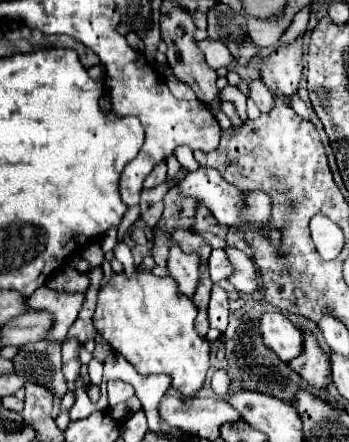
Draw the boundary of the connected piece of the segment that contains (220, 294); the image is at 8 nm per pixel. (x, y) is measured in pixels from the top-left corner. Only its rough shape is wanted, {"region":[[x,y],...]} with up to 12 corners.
{"region":[[213,284],[209,324],[223,332],[229,316],[227,292]]}

